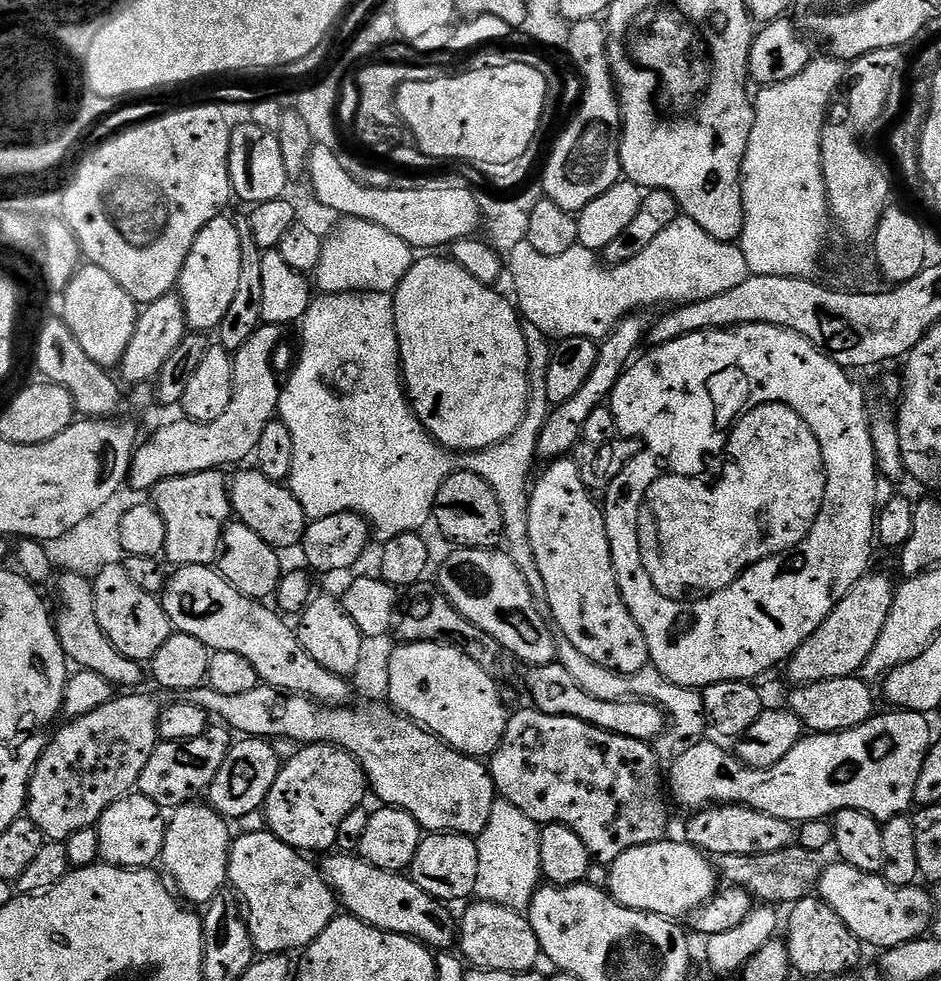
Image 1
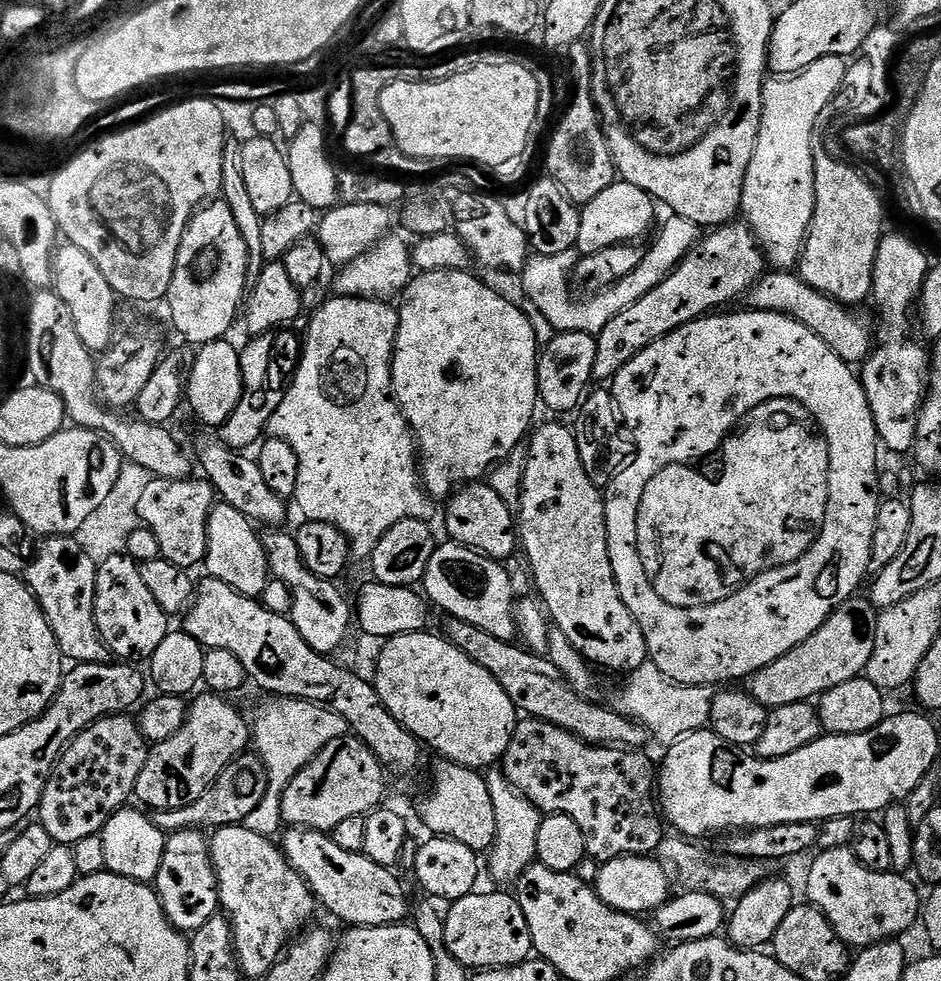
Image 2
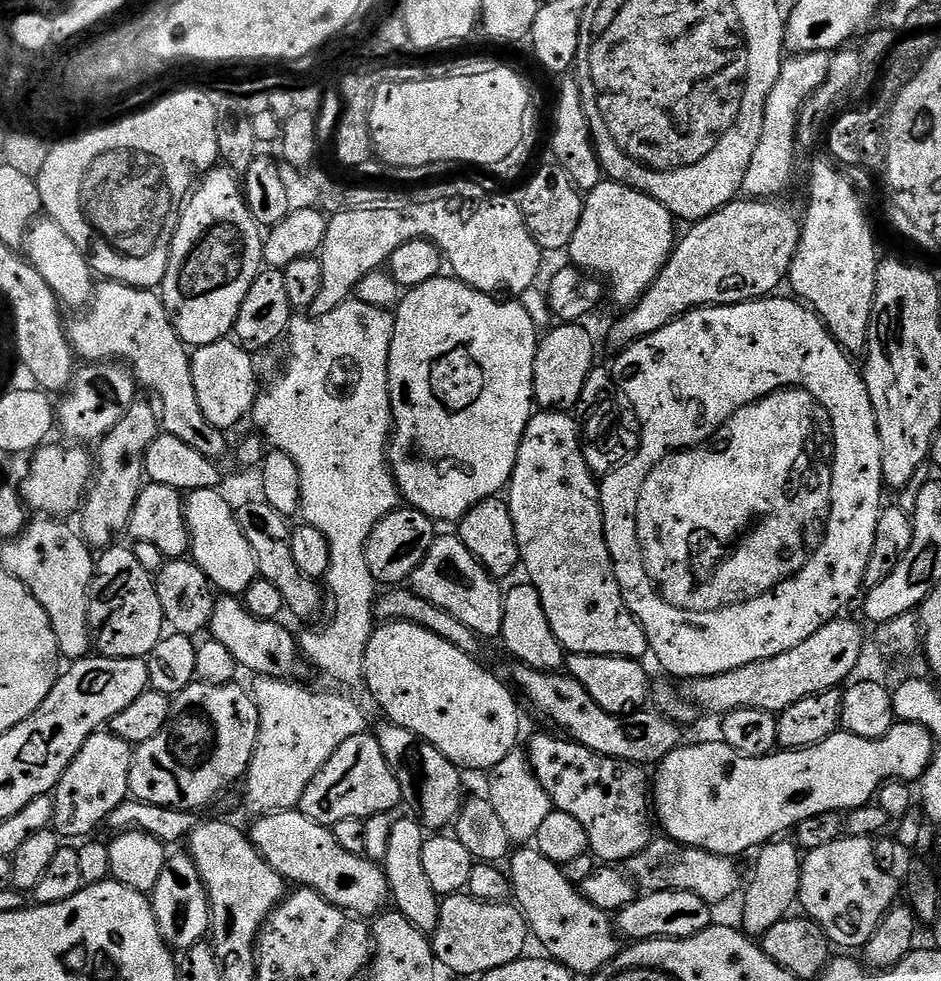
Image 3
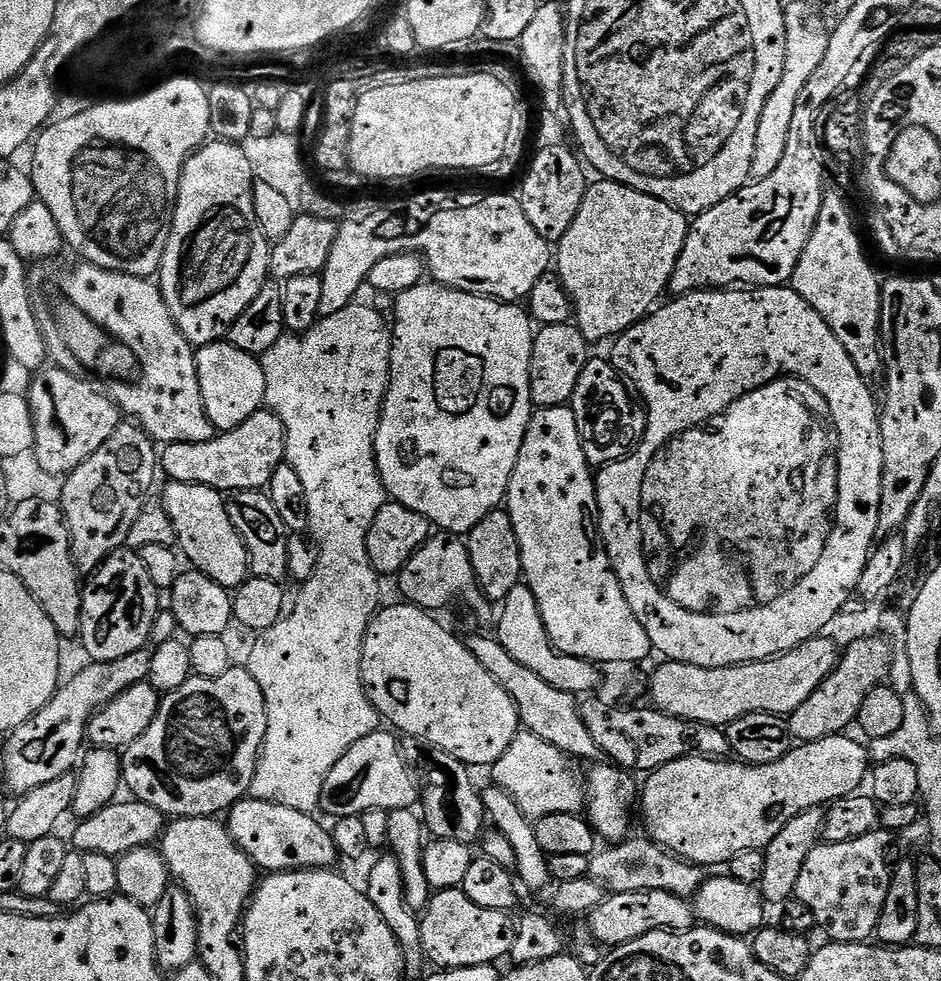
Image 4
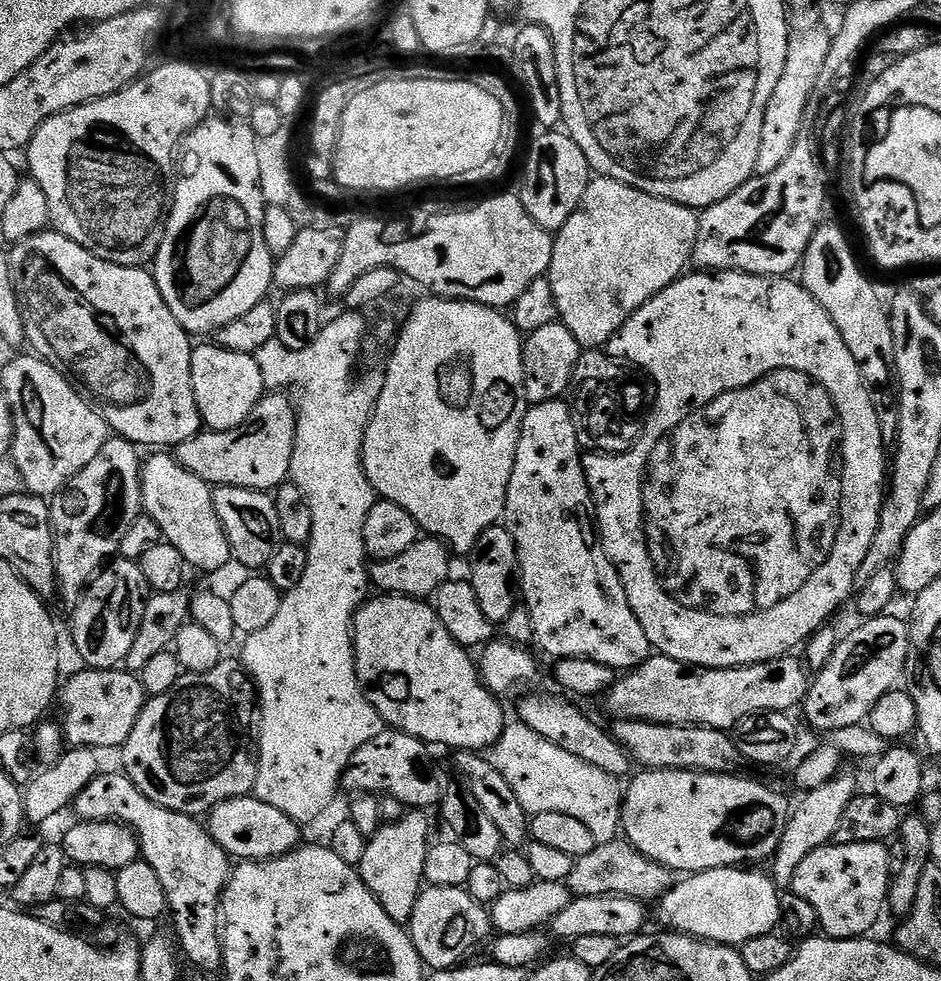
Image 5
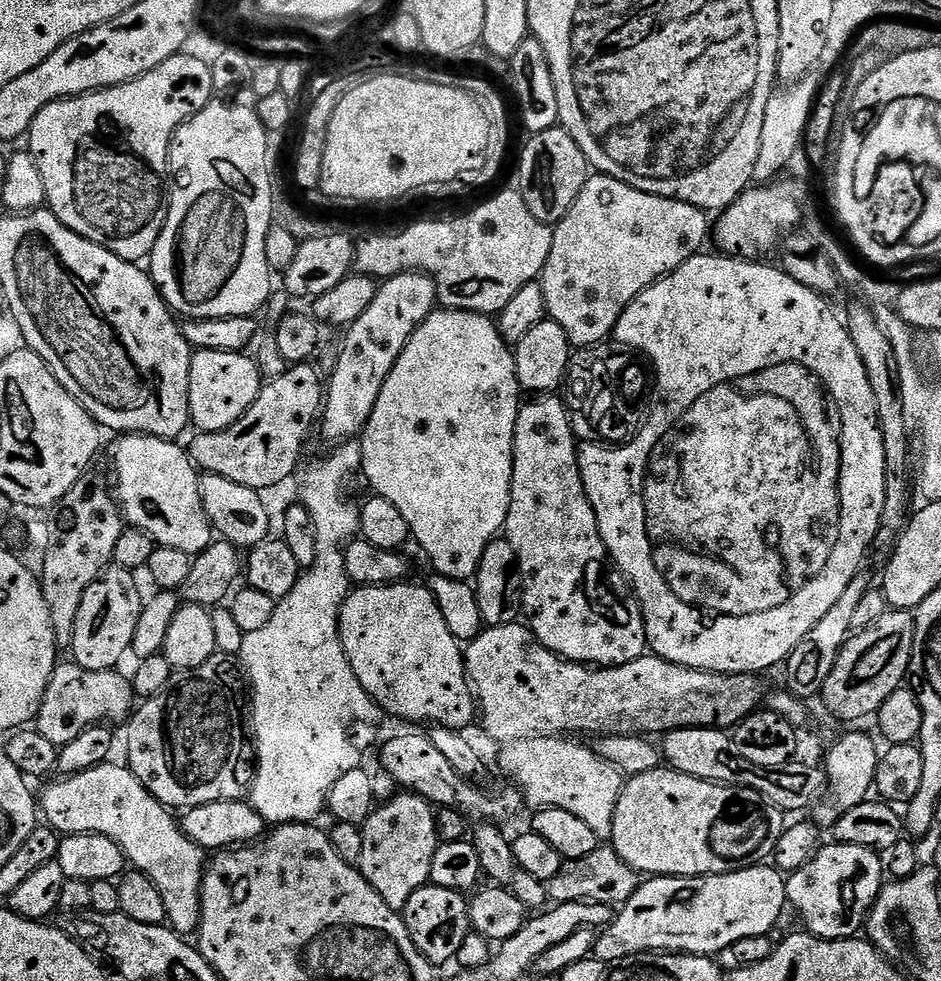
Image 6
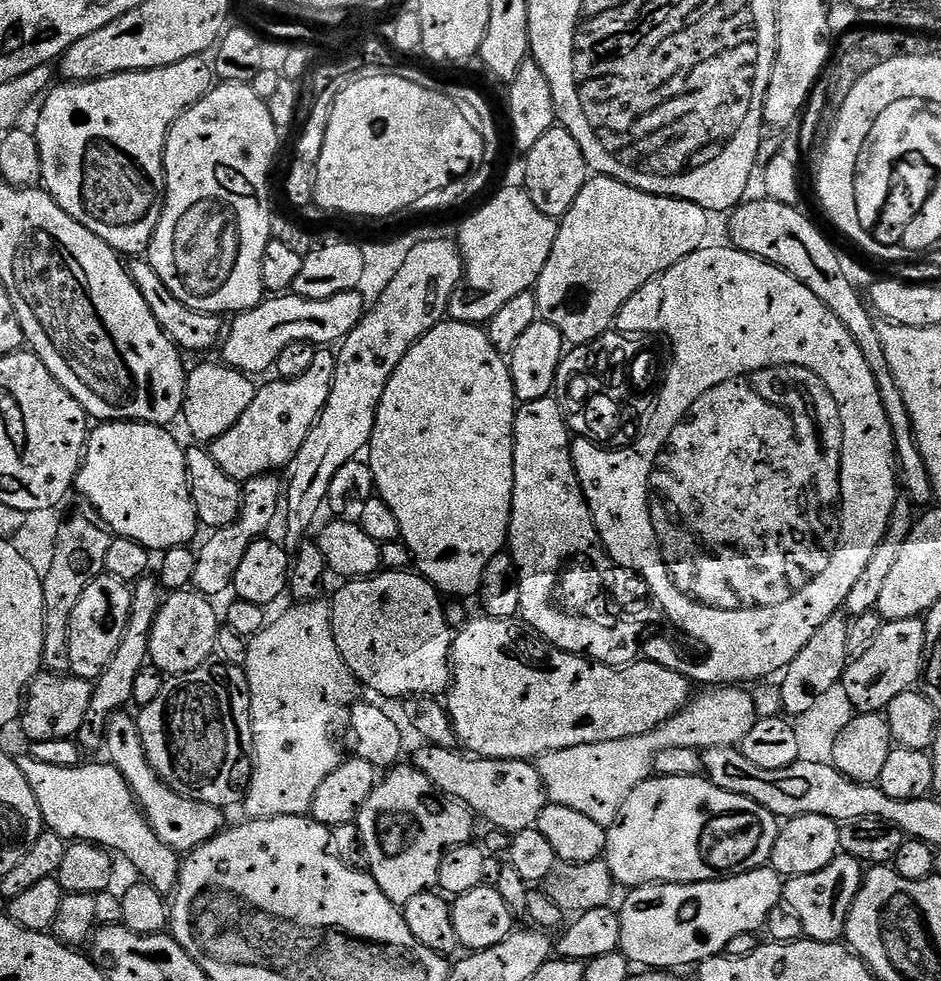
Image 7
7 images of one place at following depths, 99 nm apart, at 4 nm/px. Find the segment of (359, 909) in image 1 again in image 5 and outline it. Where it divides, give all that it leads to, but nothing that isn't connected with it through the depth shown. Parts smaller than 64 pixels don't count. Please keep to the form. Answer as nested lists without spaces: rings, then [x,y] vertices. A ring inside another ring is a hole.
[[[255,794],[230,798],[218,806],[214,806],[206,816],[208,833],[222,846],[229,857],[237,861],[273,860],[276,856],[284,856],[295,848],[301,847],[301,825],[292,820],[282,810],[259,800]]]

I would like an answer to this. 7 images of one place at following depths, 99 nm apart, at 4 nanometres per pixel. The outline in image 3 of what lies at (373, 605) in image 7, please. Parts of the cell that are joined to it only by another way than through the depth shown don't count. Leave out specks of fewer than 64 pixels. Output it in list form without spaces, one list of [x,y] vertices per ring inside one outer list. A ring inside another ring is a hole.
[[[409,620],[384,622],[373,631],[366,646],[362,683],[391,723],[418,734],[422,740],[430,742],[430,746],[442,750],[454,767],[484,774],[498,766],[506,754],[517,751],[520,708],[516,705],[513,689],[507,683],[504,685],[494,673],[487,672],[480,662],[477,657],[458,650],[458,646],[450,646],[446,638],[438,638],[438,634]]]

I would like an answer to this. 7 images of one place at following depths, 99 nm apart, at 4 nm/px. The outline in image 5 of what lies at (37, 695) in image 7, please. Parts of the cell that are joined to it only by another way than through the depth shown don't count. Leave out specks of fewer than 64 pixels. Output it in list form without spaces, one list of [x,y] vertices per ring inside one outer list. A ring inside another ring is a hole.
[[[123,667],[83,671],[74,673],[69,680],[67,677],[58,692],[58,723],[64,730],[65,745],[97,750],[123,749],[146,703],[141,677]]]

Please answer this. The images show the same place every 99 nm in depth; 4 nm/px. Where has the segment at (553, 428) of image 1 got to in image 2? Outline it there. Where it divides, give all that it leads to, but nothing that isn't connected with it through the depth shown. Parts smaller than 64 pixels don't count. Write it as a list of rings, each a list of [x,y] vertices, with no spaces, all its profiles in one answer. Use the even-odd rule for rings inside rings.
[[[733,222],[711,229],[661,284],[654,286],[650,294],[642,294],[634,306],[626,306],[596,337],[593,381],[611,381],[646,346],[666,338],[691,320],[731,305],[728,303],[739,296],[740,299],[747,297],[765,272],[765,253],[747,223]]]

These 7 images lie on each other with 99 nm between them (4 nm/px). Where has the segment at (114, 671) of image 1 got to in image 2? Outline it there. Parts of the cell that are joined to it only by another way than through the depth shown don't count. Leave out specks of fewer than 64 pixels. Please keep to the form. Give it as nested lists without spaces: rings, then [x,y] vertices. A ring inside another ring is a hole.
[[[75,535],[50,536],[43,541],[40,553],[22,572],[22,579],[34,594],[65,661],[77,664],[107,664],[113,659],[96,625],[96,569],[98,565],[84,552]]]

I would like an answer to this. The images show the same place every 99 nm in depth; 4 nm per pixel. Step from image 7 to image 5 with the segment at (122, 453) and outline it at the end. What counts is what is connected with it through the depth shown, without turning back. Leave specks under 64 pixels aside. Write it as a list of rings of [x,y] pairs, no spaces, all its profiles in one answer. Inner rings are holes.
[[[152,454],[142,464],[140,477],[140,489],[142,490],[143,515],[154,518],[158,522],[161,537],[167,543],[182,554],[185,565],[189,569],[197,568],[200,572],[220,572],[227,564],[233,563],[230,542],[226,538],[226,530],[214,510],[214,498],[212,497],[213,485],[207,484],[202,478],[190,474],[176,461],[172,454]]]

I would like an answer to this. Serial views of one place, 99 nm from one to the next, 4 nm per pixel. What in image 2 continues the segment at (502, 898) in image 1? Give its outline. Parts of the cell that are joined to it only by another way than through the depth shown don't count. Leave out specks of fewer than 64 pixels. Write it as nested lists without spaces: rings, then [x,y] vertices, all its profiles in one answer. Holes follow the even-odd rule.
[[[489,771],[486,779],[490,802],[494,802],[494,822],[498,826],[494,842],[486,856],[486,872],[500,883],[497,885],[508,886],[519,880],[521,874],[536,860],[538,826],[542,814],[513,784],[508,783],[503,771]]]

